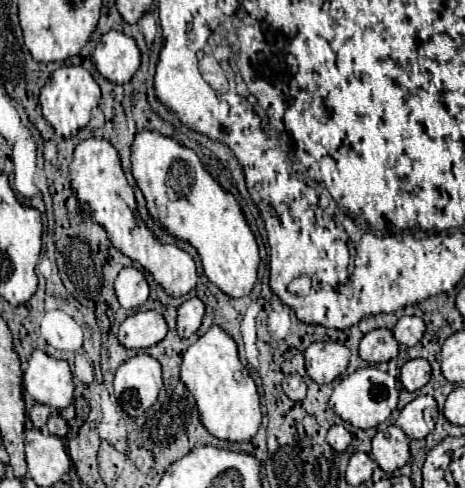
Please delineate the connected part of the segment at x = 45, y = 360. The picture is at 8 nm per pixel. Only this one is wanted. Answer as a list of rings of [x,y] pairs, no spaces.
[[[34,350],[24,372],[24,392],[36,404],[64,410],[72,404],[74,382],[66,360],[50,358],[42,350]]]

